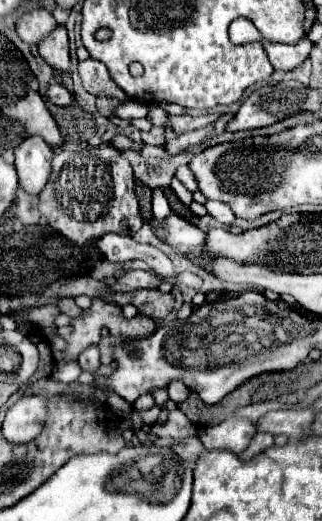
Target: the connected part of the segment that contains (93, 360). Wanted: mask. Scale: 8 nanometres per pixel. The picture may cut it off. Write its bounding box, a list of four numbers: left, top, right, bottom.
[77,346,101,374]

